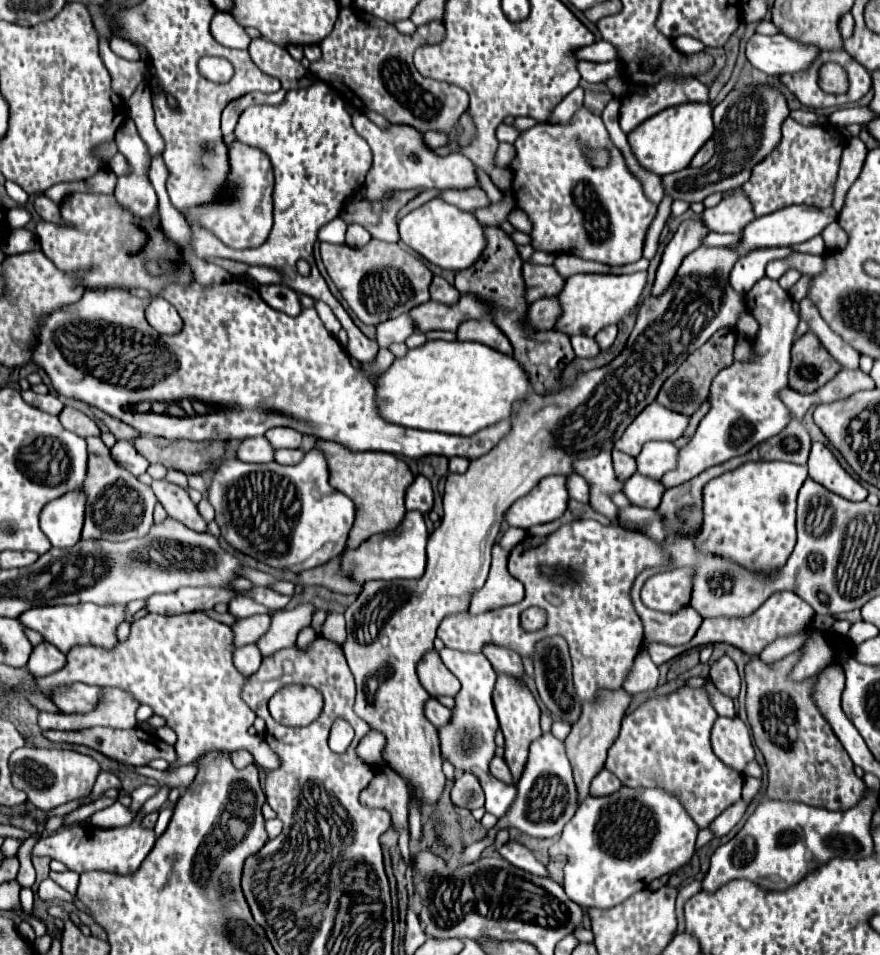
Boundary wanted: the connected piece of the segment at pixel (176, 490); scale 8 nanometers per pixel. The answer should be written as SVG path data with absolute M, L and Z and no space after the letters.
M161 479L161 481L153 481L151 489L171 519L183 523L193 531L207 531L207 523L201 519L197 505L189 499L183 487Z

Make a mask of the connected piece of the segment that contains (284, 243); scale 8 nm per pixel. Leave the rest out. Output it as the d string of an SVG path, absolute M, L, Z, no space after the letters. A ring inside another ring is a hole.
M315 83L307 89L289 91L279 105L247 107L237 123L237 139L265 151L271 157L275 171L273 229L261 247L237 251L223 245L199 223L193 223L191 231L197 257L225 257L241 261L245 265L267 265L271 269L277 269L279 273L283 273L281 277L285 279L287 287L313 299L325 301L333 309L341 327L347 331L349 355L361 363L371 363L379 345L361 333L361 329L353 323L343 305L333 297L325 279L319 275L313 259L313 243L317 241L317 231L341 213L345 199L363 185L365 175L371 169L369 145L353 129L351 115L347 113L345 103L337 95L333 95L325 83ZM299 259L305 259L311 265L309 277L297 273L295 263Z

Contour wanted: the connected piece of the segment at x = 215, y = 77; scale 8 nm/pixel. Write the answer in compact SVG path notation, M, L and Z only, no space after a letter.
M203 57L197 67L199 73L213 83L227 83L233 77L233 65L221 57Z

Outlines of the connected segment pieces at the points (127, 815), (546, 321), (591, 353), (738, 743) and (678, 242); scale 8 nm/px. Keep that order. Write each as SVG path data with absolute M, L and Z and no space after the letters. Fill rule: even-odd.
M115 801L111 807L101 809L91 815L91 825L101 827L101 829L115 829L115 827L125 827L133 821L135 813L131 813L127 807L123 807L119 801Z
M543 297L529 305L529 315L525 319L525 325L529 329L553 329L559 313L561 307L557 303L557 297Z
M575 335L571 337L571 345L577 357L595 357L599 353L599 345L593 337L585 337L585 335Z
M719 717L715 721L713 731L711 731L711 747L715 755L729 767L741 773L745 771L746 776L760 779L763 777L764 772L759 763L756 760L749 763L751 759L755 759L755 747L753 747L749 727L739 717L735 719ZM745 765L747 765L746 769Z
M687 219L679 225L677 233L673 235L673 239L667 243L659 269L657 269L657 277L653 283L653 295L661 295L669 283L673 281L677 267L681 265L683 257L687 253L691 253L693 249L697 249L703 243L703 237L707 237L709 229L703 223L703 219Z

